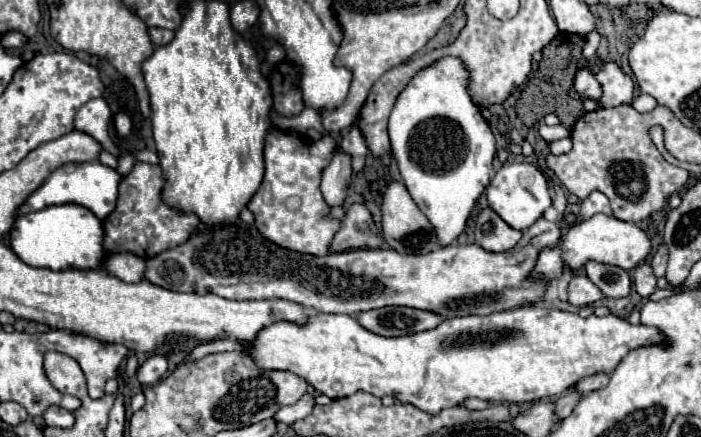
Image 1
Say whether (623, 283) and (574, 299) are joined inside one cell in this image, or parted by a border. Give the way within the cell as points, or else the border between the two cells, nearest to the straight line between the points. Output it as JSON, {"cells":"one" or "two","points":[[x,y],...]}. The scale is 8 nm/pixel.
{"cells":"two","points":[[583,271],[599,287],[604,298]]}

